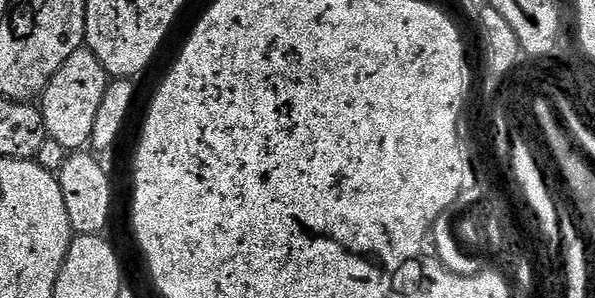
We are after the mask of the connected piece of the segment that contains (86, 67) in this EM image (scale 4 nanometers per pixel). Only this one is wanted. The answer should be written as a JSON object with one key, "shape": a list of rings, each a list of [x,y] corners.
{"shape":[[[79,51],[78,55],[70,59],[69,64],[60,66],[59,72],[51,78],[40,96],[47,137],[60,142],[60,146],[68,150],[85,149],[90,144],[92,126],[106,93],[107,83],[108,77],[102,69],[102,63],[89,51]]]}

